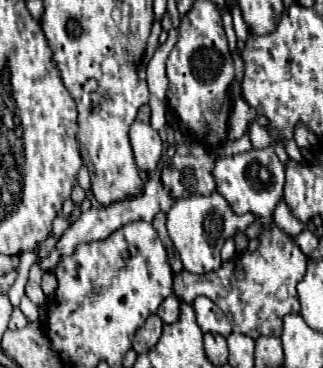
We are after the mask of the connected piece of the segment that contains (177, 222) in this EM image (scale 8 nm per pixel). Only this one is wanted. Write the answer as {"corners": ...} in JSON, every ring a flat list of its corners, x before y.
{"corners":[[216,191,210,195,192,193,188,197,180,197,174,201,172,209,166,215,166,229,168,229,168,235,174,243,174,247,180,253,184,269,190,273,202,275,202,273,210,273,210,271,220,269,222,245,228,239,236,237,236,233,244,231,254,219,256,217,252,213,244,213,244,215,234,213,234,209,230,209,226,199,222,195,218,195]]}

